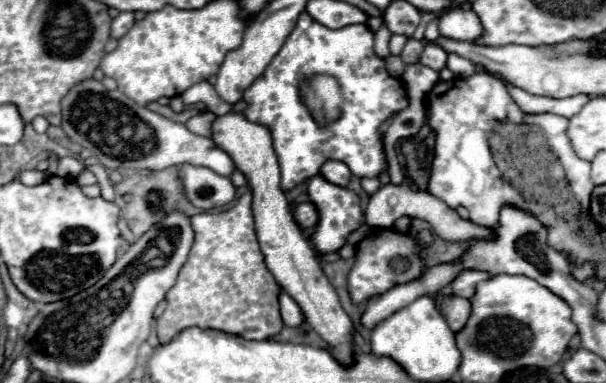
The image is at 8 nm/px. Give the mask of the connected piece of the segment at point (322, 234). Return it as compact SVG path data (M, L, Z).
M316 174L316 176L310 178L308 194L310 194L310 200L314 202L314 206L318 208L318 214L320 214L320 220L316 224L316 232L312 236L312 244L314 244L316 252L328 254L328 252L342 248L344 242L346 242L346 236L364 222L358 194L348 190L348 188L342 188L342 186L328 182L322 174Z

